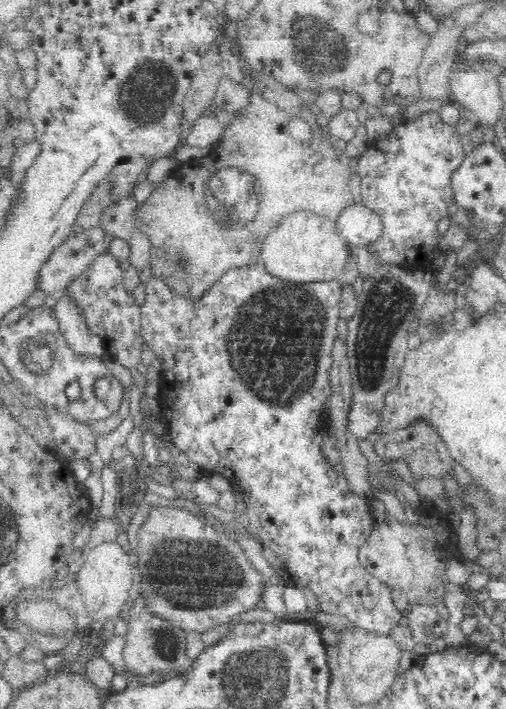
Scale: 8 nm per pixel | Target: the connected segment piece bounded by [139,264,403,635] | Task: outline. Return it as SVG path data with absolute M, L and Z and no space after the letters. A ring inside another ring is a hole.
M262 264L260 266L250 265L246 268L230 269L224 274L202 298L198 300L188 300L186 296L176 294L175 288L164 284L160 276L150 277L146 282L146 300L144 306L140 308L141 315L141 333L140 338L148 342L145 348L152 348L146 352L152 360L162 360L162 373L164 376L164 385L161 389L161 407L164 416L163 423L166 427L168 439L176 451L178 457L182 459L184 468L197 471L201 474L208 474L215 478L218 484L232 485L234 488L244 492L247 496L248 506L244 515L247 526L255 532L260 538L261 543L266 548L271 548L278 556L282 565L282 572L288 575L296 584L310 589L323 615L329 623L346 623L369 630L373 634L391 635L394 628L399 628L402 623L401 610L394 605L390 588L374 577L364 564L359 562L359 549L368 538L373 530L373 524L380 515L380 510L376 500L360 497L348 489L348 481L344 478L339 467L334 467L326 461L322 454L320 443L326 437L328 429L326 428L323 415L324 407L330 394L328 388L328 368L332 366L332 338L336 336L336 324L338 324L338 304L340 304L340 294L342 294L342 283L340 282L322 282L322 283L290 283L281 278L270 276ZM232 450L244 450L248 460L230 461L225 464L220 471L214 468L214 458L219 456L230 456Z

